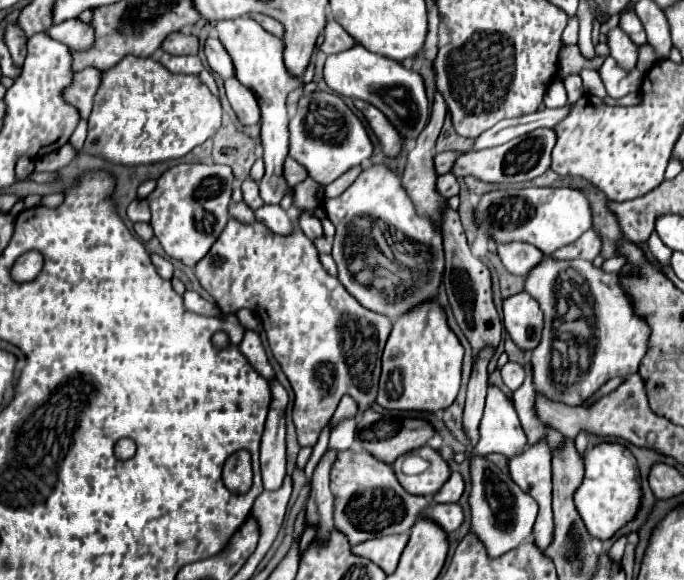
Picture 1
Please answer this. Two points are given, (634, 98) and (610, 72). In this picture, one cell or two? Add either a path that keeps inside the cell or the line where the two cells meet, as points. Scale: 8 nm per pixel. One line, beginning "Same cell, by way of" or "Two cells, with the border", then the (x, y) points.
Two cells, with the border (608, 96), (610, 96), (612, 99), (620, 100), (621, 98), (625, 97), (630, 93), (640, 93)

